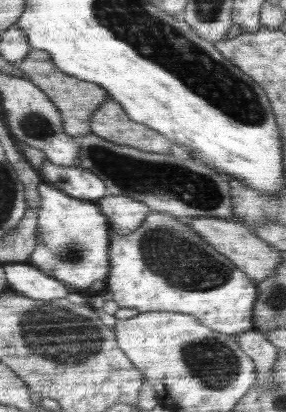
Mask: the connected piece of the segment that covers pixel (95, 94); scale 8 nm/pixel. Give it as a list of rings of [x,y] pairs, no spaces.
[[[32,50],[24,59],[17,62],[16,66],[23,75],[27,75],[33,85],[44,90],[46,95],[49,95],[50,101],[54,102],[54,106],[58,107],[58,114],[62,115],[66,134],[78,137],[93,132],[93,127],[89,125],[90,117],[94,117],[94,113],[98,111],[104,101],[110,100],[108,91],[88,80],[82,81],[73,75],[58,71],[47,51]]]

